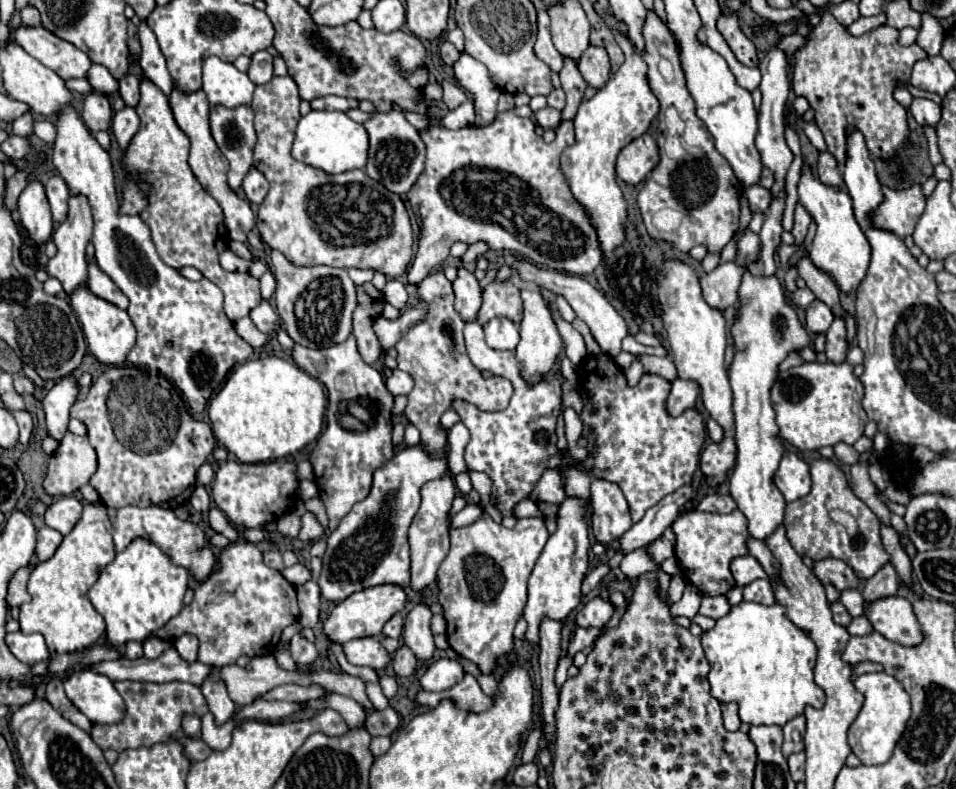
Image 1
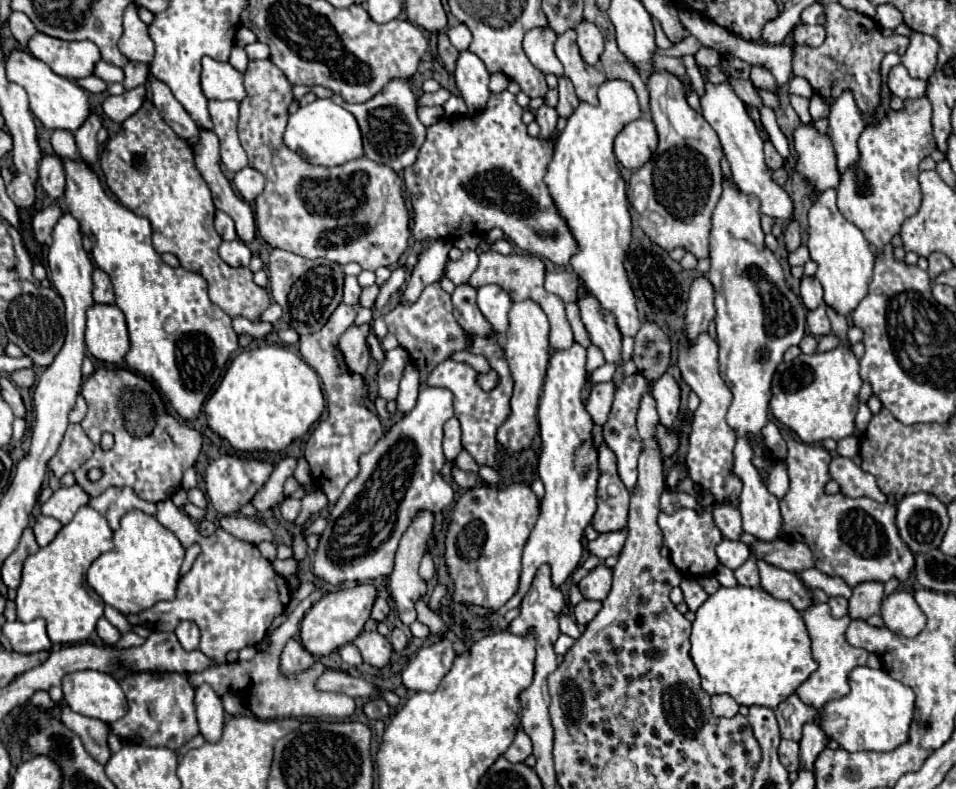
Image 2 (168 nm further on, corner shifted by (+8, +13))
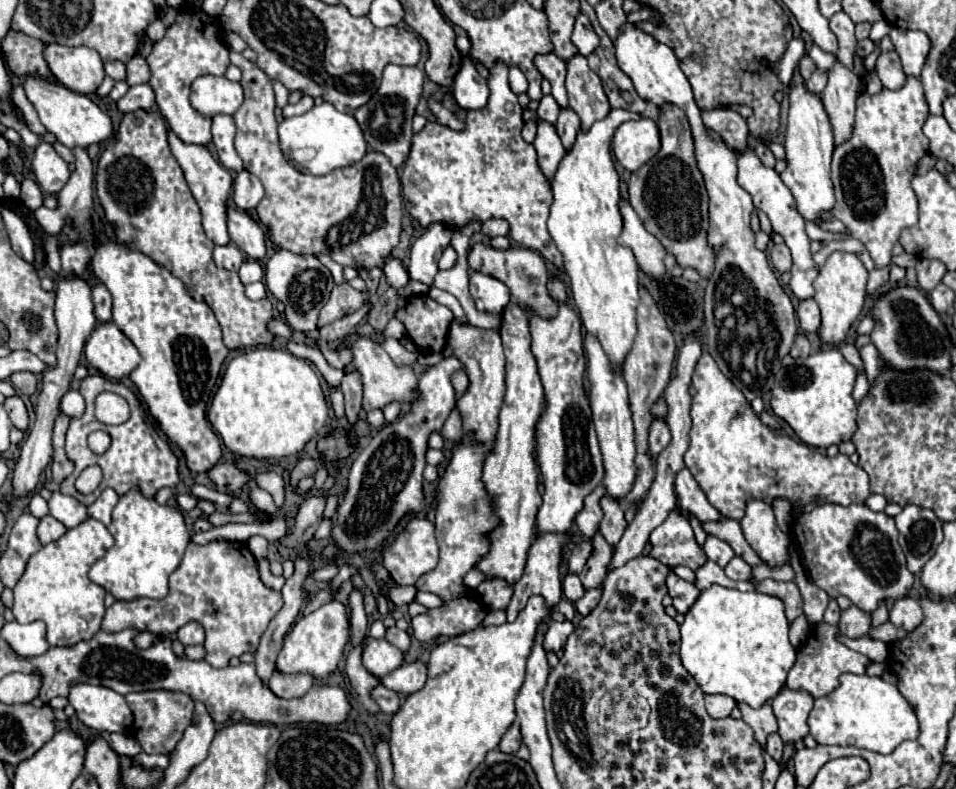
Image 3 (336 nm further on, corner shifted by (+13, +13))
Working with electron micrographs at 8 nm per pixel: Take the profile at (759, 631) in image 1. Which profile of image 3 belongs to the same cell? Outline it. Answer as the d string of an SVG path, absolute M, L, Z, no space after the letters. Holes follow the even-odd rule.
M711 585L685 613L681 661L703 693L723 693L737 703L761 707L783 689L795 657L797 651L789 641L785 607L777 597Z

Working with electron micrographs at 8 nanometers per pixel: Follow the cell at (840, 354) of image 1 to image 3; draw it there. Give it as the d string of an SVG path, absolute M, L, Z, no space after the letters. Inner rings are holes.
M805 299L797 307L799 325L805 333L815 333L821 327L821 311L813 299Z

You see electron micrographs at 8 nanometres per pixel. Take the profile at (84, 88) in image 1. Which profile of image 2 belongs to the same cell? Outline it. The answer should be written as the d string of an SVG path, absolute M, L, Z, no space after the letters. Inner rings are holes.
M90 75L90 77L86 77L86 79L80 79L78 85L80 85L82 89L90 91L90 93L102 93L102 91L106 91L106 87L108 87L108 83L102 81L102 79L96 77L96 75Z

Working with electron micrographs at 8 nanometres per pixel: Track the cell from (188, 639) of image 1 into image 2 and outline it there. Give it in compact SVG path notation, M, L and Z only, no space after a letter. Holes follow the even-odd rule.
M182 621L178 627L176 627L176 635L178 635L178 641L180 645L186 649L186 651L196 651L198 645L200 645L200 629L196 623L192 621Z

